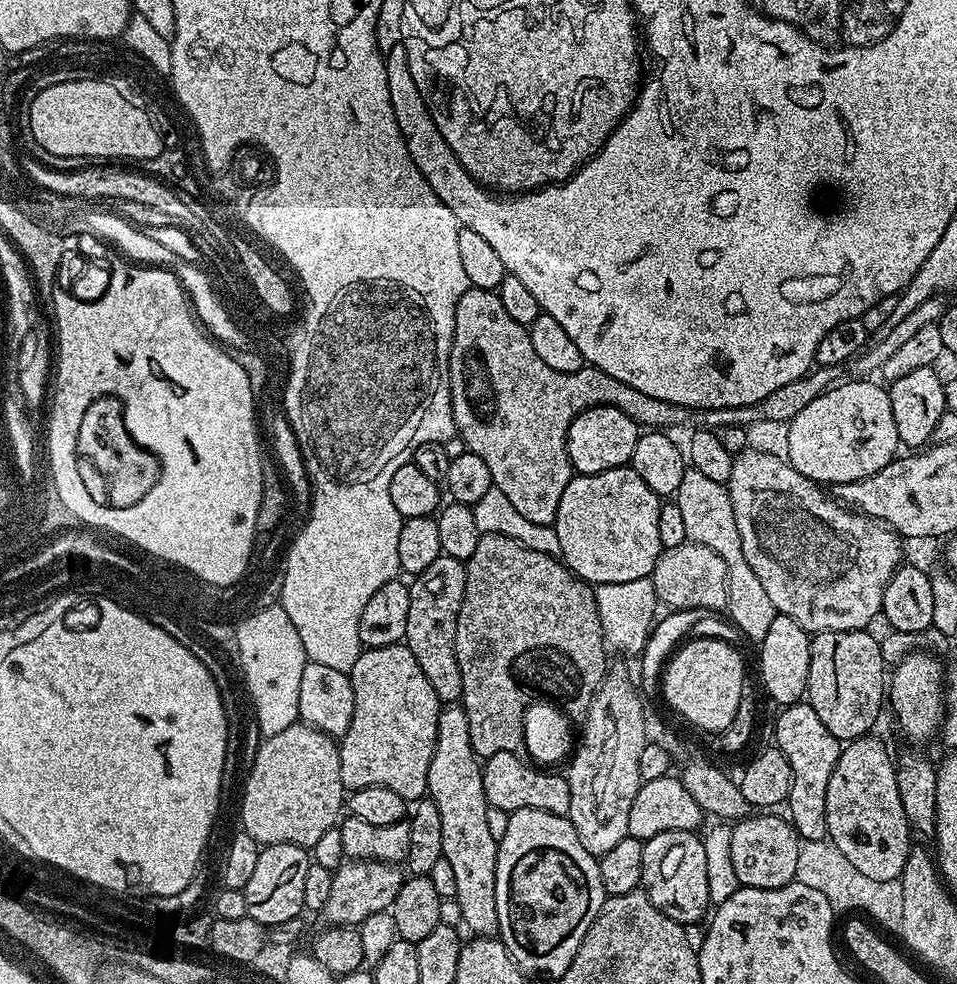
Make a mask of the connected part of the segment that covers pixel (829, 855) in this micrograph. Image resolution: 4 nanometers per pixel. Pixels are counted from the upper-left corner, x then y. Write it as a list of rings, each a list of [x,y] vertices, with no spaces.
[[[804,839],[798,844],[797,869],[795,870],[795,883],[813,887],[814,890],[821,891],[825,894],[835,911],[850,912],[856,910],[858,914],[873,920],[875,925],[881,929],[886,928],[892,934],[899,933],[902,924],[903,913],[903,893],[900,880],[887,880],[878,882],[874,878],[869,878],[866,874],[860,874],[857,869],[842,854],[842,850],[834,846],[832,840]]]

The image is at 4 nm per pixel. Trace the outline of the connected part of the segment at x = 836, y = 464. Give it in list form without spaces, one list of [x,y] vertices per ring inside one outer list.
[[[852,378],[849,384],[844,384],[845,382],[837,383],[818,398],[814,398],[814,402],[810,402],[810,406],[806,406],[806,410],[801,410],[794,419],[788,421],[786,425],[786,443],[788,445],[786,459],[788,463],[794,466],[794,470],[798,470],[798,474],[810,478],[821,486],[845,484],[846,482],[858,482],[862,478],[870,478],[870,474],[878,474],[878,470],[882,470],[882,466],[886,466],[890,461],[897,459],[898,451],[896,452],[896,448],[899,449],[901,443],[898,438],[898,429],[894,426],[894,410],[890,410],[888,388],[883,383],[880,383],[881,385],[875,384],[874,381],[875,379],[872,378]]]

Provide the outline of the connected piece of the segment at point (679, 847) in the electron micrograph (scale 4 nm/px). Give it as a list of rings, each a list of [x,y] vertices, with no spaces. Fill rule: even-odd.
[[[666,830],[644,841],[642,850],[642,890],[666,918],[674,918],[674,922],[685,926],[703,921],[710,908],[706,890],[706,846],[696,835],[695,831]]]

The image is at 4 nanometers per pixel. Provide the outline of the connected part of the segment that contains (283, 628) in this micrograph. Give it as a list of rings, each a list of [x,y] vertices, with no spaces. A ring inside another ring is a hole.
[[[254,616],[248,620],[240,630],[240,644],[244,652],[244,660],[248,660],[248,682],[252,688],[254,698],[258,700],[255,708],[257,722],[261,735],[273,736],[274,733],[281,733],[288,725],[293,724],[299,717],[297,710],[299,687],[302,684],[302,672],[308,663],[305,654],[305,647],[298,630],[287,616]]]

